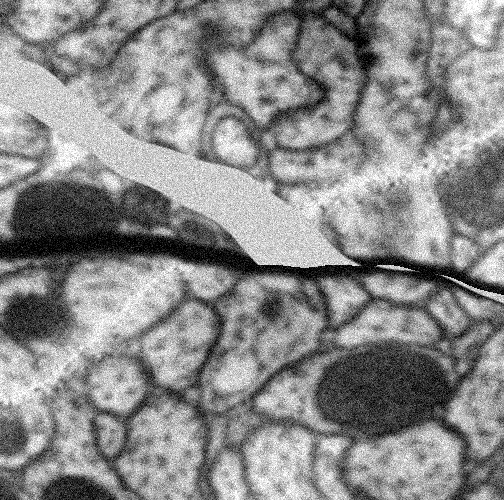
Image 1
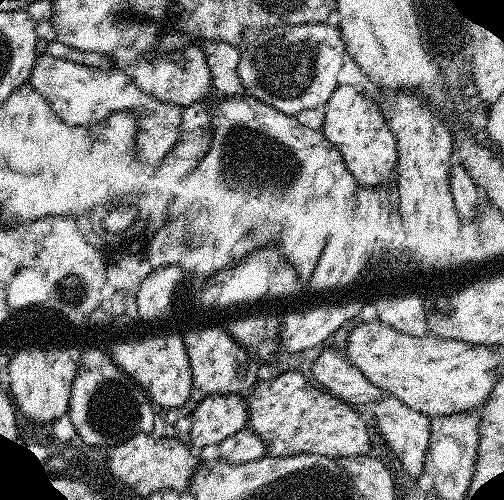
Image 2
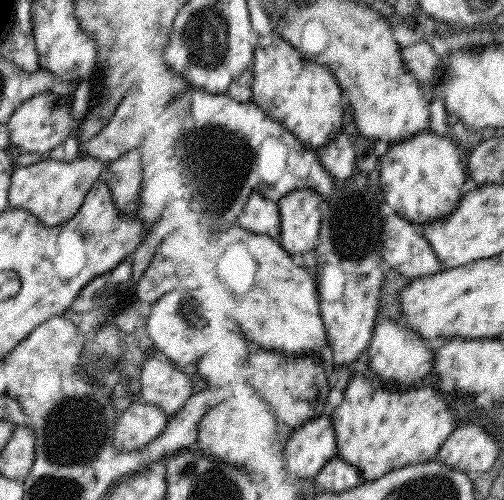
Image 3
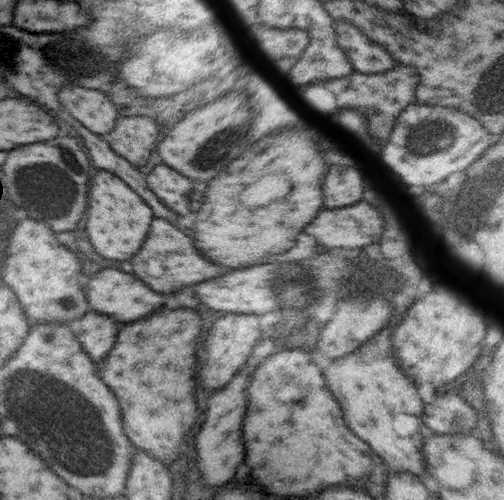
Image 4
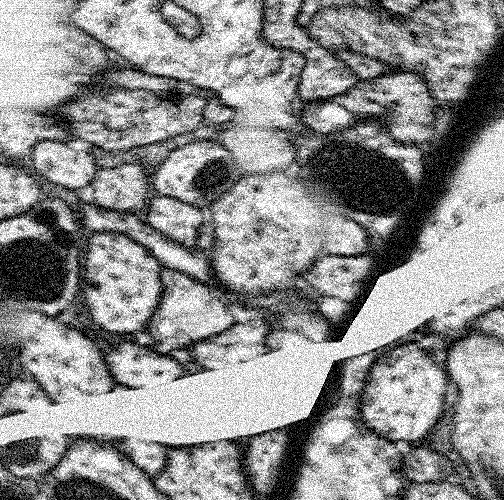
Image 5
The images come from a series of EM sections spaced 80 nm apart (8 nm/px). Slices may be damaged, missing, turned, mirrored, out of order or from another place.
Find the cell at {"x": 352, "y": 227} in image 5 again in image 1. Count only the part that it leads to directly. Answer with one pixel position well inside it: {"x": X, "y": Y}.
{"x": 345, "y": 295}

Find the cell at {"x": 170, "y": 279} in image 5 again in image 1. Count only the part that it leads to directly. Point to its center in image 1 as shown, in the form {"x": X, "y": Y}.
{"x": 182, "y": 345}

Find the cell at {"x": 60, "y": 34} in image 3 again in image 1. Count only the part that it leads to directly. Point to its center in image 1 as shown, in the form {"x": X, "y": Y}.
{"x": 478, "y": 2}

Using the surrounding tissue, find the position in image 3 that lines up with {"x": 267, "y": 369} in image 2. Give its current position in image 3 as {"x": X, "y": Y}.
{"x": 335, "y": 385}

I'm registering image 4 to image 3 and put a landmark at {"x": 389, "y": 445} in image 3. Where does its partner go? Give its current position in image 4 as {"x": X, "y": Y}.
{"x": 137, "y": 381}

